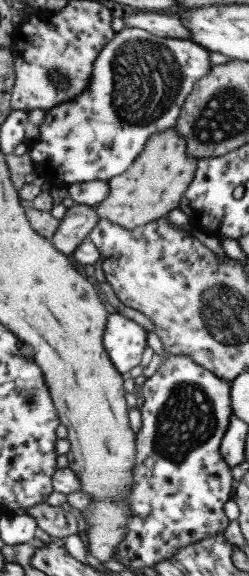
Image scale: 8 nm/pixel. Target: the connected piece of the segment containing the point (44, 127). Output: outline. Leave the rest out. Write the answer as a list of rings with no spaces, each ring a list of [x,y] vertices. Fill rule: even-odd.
[[[124,28],[115,32],[112,39],[98,51],[96,59],[94,59],[92,64],[92,72],[89,76],[88,84],[86,84],[84,90],[80,92],[80,94],[74,95],[72,99],[58,103],[46,110],[44,120],[38,124],[38,136],[28,142],[27,150],[34,168],[37,169],[38,172],[54,176],[60,180],[63,185],[69,183],[87,183],[91,180],[107,181],[113,176],[123,173],[132,164],[136,156],[138,156],[138,152],[144,148],[144,144],[146,144],[146,140],[148,140],[150,136],[160,134],[160,132],[164,132],[164,130],[168,130],[168,128],[173,128],[176,118],[178,118],[178,110],[180,110],[185,96],[189,94],[197,80],[200,80],[200,78],[208,74],[210,66],[208,51],[190,39],[160,38],[150,32],[138,30],[138,28]]]

